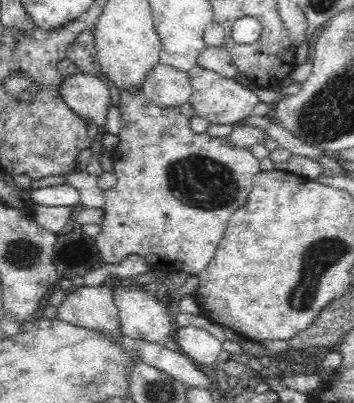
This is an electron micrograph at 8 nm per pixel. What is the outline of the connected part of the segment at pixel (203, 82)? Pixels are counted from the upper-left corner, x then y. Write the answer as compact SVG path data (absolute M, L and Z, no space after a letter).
M198 65L193 66L192 70L187 73L193 88L189 103L194 107L195 116L212 125L234 125L254 114L254 109L260 99L252 89L242 87L234 79L229 79L216 71L204 69Z

